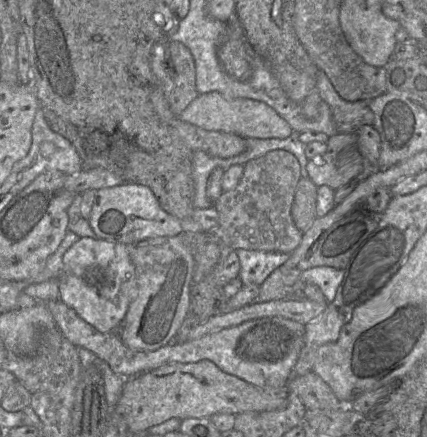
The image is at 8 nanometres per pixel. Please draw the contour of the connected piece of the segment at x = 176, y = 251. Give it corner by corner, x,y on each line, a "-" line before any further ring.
181,235
150,238
128,246
135,267
137,295
118,328
118,335
131,350
154,351
175,341
186,324
195,260

